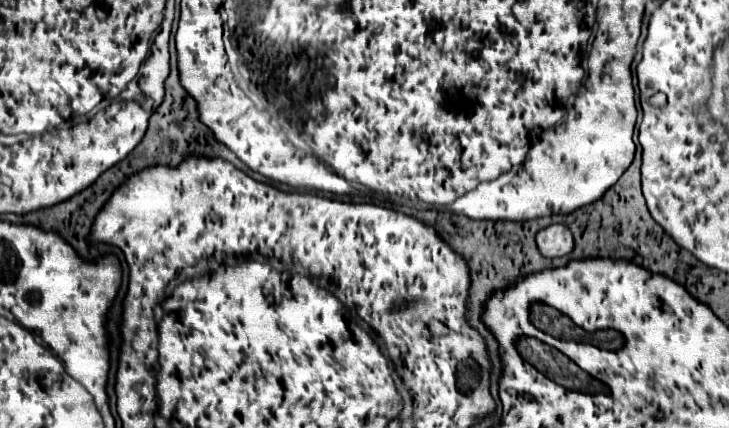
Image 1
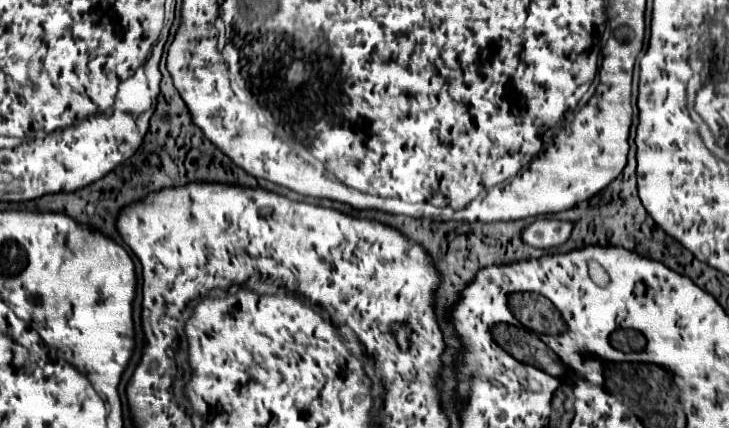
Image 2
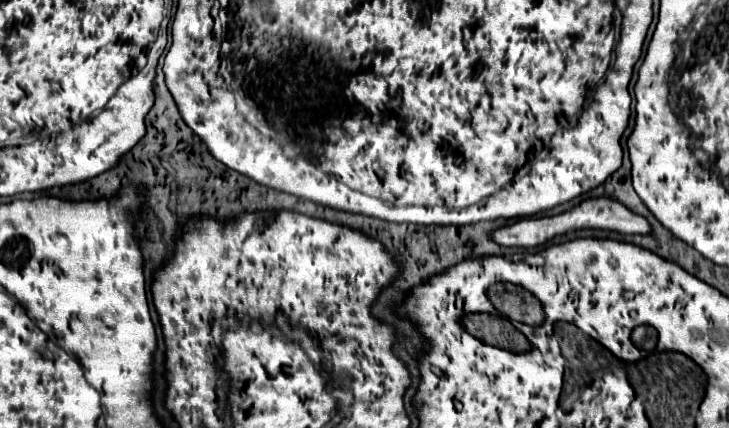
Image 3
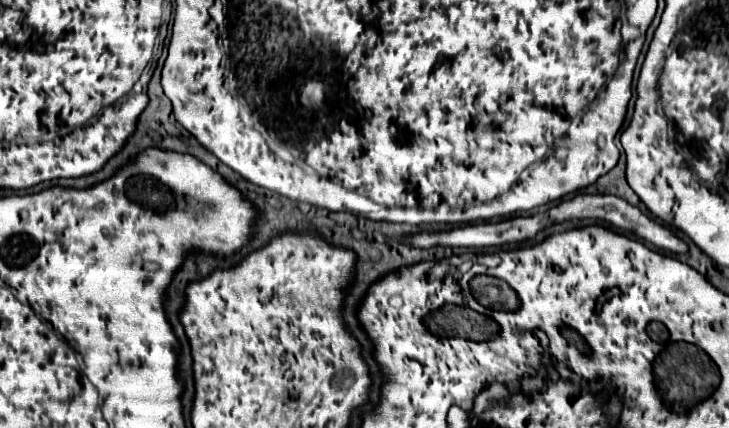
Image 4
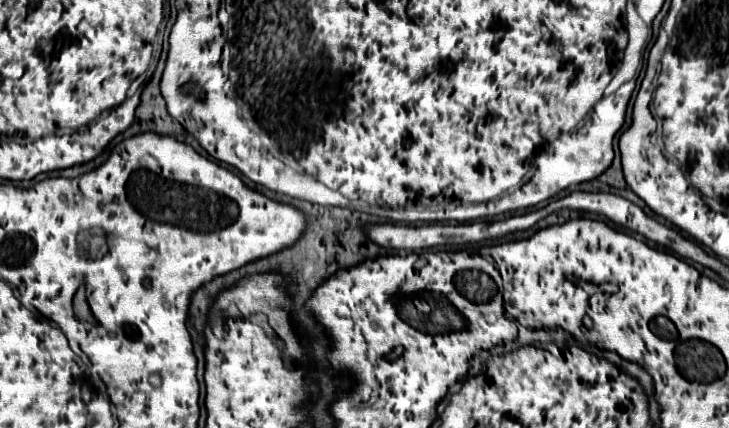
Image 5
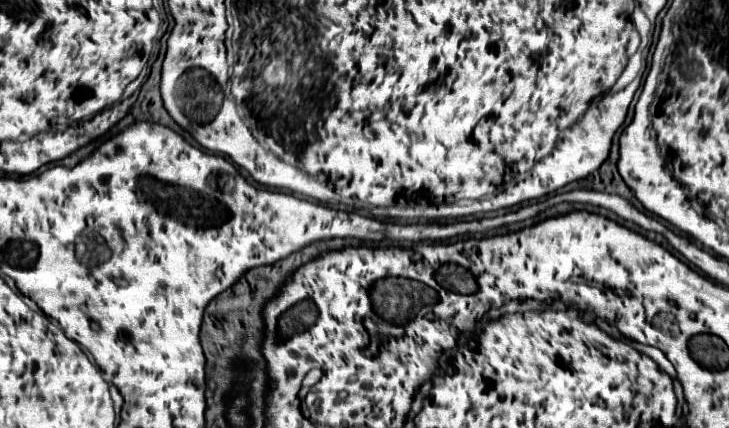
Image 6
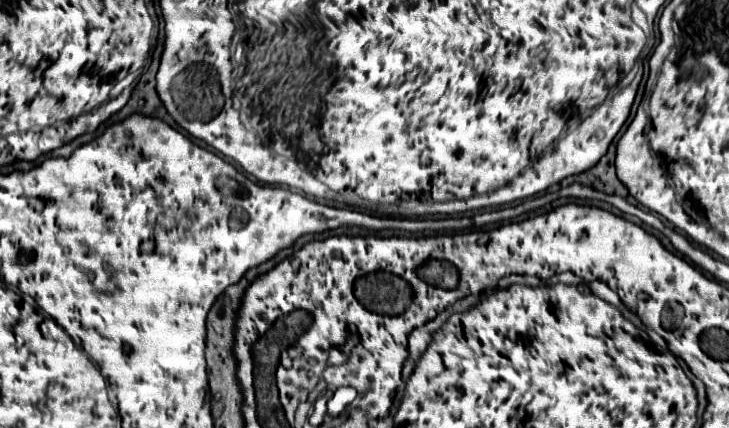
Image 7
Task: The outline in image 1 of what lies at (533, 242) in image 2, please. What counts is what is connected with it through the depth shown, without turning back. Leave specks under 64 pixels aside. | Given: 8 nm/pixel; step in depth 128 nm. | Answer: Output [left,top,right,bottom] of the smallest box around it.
[536,224,570,258]

